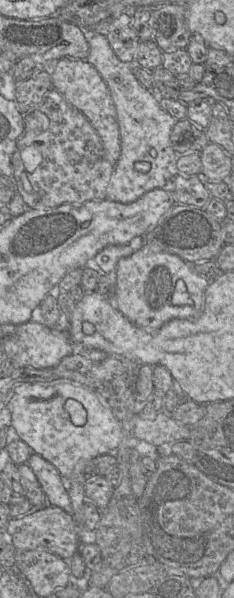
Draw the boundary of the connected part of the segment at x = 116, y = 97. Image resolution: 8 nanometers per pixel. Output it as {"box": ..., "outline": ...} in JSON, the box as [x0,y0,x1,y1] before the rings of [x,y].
{"box":[86,34,178,204],"outline":[[[87,34],[89,54],[86,60],[99,72],[110,90],[120,131],[121,154],[106,198],[123,204],[132,203],[151,190],[164,188],[178,174],[178,154],[170,141],[177,119],[160,106],[150,90],[140,84],[131,70],[131,64],[119,60],[104,34]]]}

